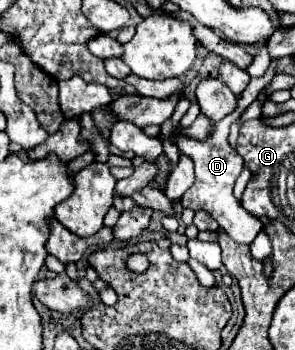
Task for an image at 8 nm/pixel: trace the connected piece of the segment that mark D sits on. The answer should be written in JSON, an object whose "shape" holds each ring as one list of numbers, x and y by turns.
{"shape":[[272,59,266,73,260,77,251,77,248,87,242,93,238,100,238,104,234,113,224,117,222,121,216,123,216,129,214,133,206,139,206,141,196,141,196,139,190,139,190,137,182,137,180,139,180,153,192,157,194,161,194,171,196,171,196,181,194,185,182,195,180,203,182,207,188,207,188,209,194,209,194,211,206,211,208,215,212,215,218,225,238,243,252,243,254,237,258,235,258,231,262,231,262,223,258,217,252,217,252,213,248,213,234,197,232,189,234,189,234,183,238,179,238,175,242,173,242,157,230,149,228,145,228,131,230,131,230,125,242,115,242,113,248,108,248,106,257,99,262,89,267,86,275,75,276,59]]}

